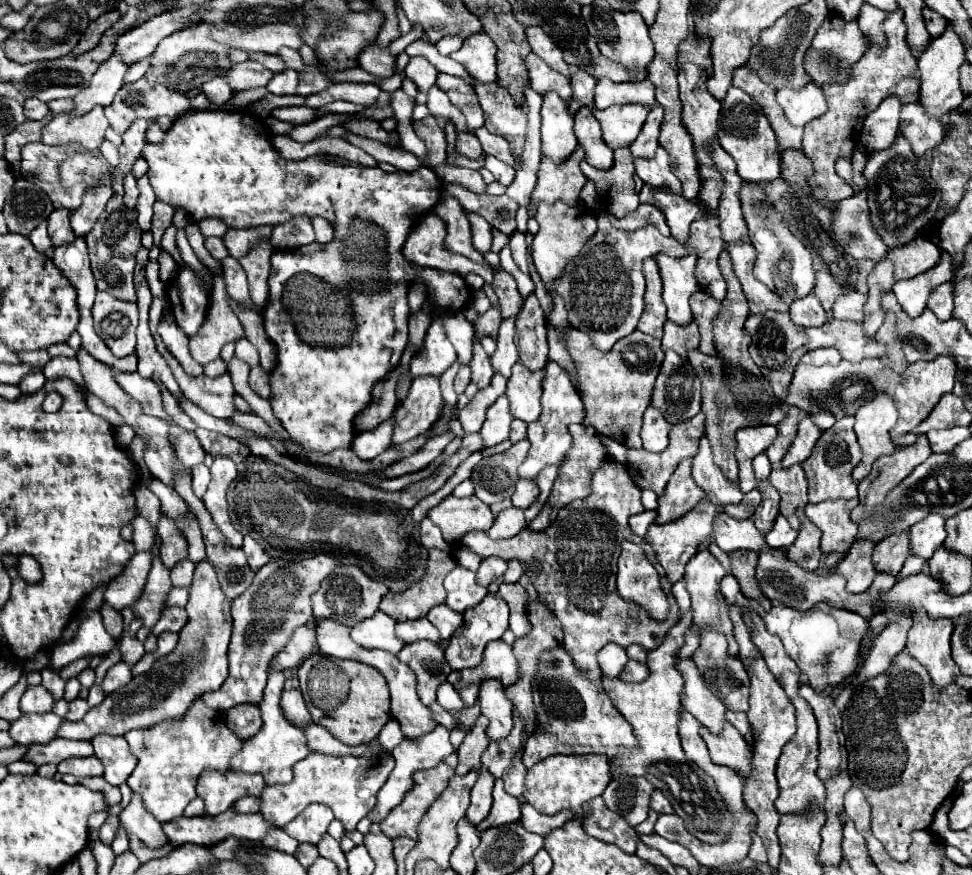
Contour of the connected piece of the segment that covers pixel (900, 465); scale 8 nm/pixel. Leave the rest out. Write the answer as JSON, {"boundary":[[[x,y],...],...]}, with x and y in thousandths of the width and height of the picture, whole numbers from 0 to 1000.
{"boundary":[[[947,496],[947,501],[930,512],[924,512],[916,521],[905,521],[897,539],[883,553],[883,571],[885,577],[876,584],[876,593],[883,597],[888,587],[895,587],[899,578],[909,574],[914,560],[924,555],[944,530],[949,530],[957,521],[957,507],[953,496]]]}

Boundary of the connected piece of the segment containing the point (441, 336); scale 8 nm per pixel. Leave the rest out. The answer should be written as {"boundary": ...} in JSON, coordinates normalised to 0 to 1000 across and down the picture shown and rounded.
{"boundary":[[[449,361],[440,375],[436,400],[428,405],[422,414],[422,430],[455,430],[469,411],[469,400],[461,391],[457,375],[455,375],[455,363]]]}

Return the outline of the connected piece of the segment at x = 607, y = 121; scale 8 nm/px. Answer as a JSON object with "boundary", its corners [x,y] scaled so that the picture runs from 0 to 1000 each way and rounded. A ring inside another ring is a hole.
{"boundary":[[[640,119],[628,121],[623,126],[609,123],[609,128],[619,144],[621,162],[632,171],[642,169],[654,160],[669,126],[658,119]]]}

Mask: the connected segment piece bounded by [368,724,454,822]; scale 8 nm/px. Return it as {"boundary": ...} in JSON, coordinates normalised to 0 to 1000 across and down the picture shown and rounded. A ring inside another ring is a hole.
{"boundary":[[[451,827],[444,837],[432,841],[432,843],[416,843],[416,846],[412,848],[412,853],[405,855],[407,875],[405,875],[403,885],[399,887],[397,896],[395,896],[395,898],[391,901],[391,905],[389,905],[389,917],[387,917],[385,926],[379,930],[381,939],[393,939],[393,935],[395,935],[403,923],[407,923],[407,921],[416,914],[416,910],[418,910],[418,907],[424,903],[424,898],[426,898],[426,889],[424,889],[426,882],[430,882],[430,880],[440,880],[440,878],[453,873],[453,871],[455,871],[461,862],[465,862],[465,859],[467,859],[467,855],[465,855],[465,850],[463,850],[463,846],[461,846],[461,832],[457,832],[457,830],[453,830],[453,827]]]}

